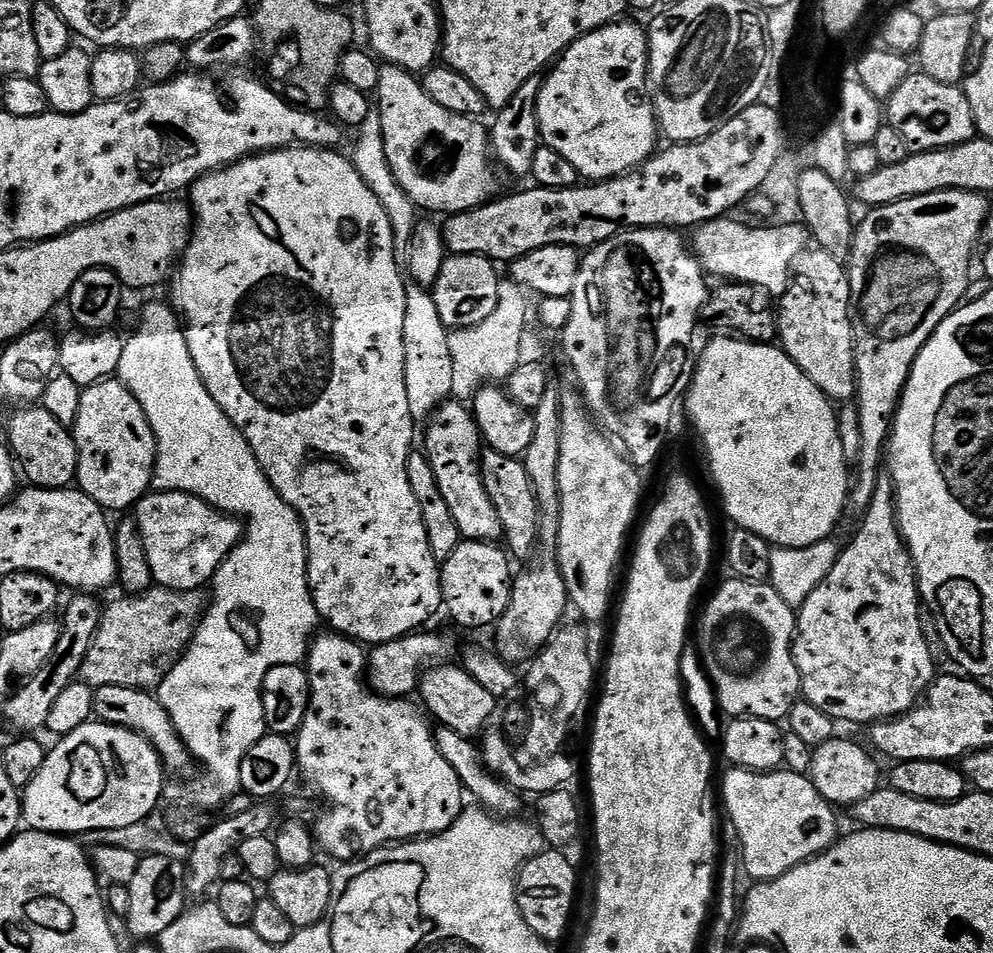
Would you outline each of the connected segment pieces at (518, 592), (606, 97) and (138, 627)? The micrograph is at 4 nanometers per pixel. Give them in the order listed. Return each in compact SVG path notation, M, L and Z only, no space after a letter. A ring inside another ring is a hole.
M549 558L541 564L536 564L533 568L528 568L524 573L517 575L512 581L512 597L508 603L508 608L504 612L504 616L498 622L500 628L500 648L498 647L498 655L505 664L520 666L523 660L531 661L547 645L548 641L557 635L556 627L560 624L560 619L564 616L564 611L569 611L570 601L568 591L566 590L566 582L560 573L559 563L555 559Z
M628 18L621 19L614 24L607 24L593 32L588 32L582 38L578 38L565 50L563 56L555 61L554 67L547 73L542 90L538 94L538 126L540 127L540 138L543 147L550 150L558 150L574 170L578 170L581 177L588 182L599 182L601 180L613 180L616 176L622 176L626 172L633 171L639 164L645 164L657 151L656 136L658 140L658 125L656 122L656 111L652 108L652 101L646 95L648 92L648 34L643 27L631 24Z
M153 586L147 592L123 598L103 609L79 679L94 690L102 686L130 686L143 692L156 690L196 635L196 627L206 611L205 593L175 592Z

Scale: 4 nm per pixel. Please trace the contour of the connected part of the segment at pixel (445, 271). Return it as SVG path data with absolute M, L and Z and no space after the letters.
M449 255L442 266L442 274L438 274L438 282L430 289L434 298L434 306L438 306L438 318L442 318L445 328L469 328L494 314L494 306L498 306L498 286L502 279L501 273L496 273L497 265L486 256Z

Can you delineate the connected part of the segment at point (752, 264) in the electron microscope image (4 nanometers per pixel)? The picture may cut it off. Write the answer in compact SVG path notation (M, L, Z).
M733 218L707 220L695 229L696 237L690 240L690 248L700 267L709 277L721 276L721 281L735 282L740 286L753 284L756 288L765 288L773 298L779 298L788 290L790 269L804 255L810 244L810 233L803 223L784 224L781 228L751 228L748 224L739 224Z

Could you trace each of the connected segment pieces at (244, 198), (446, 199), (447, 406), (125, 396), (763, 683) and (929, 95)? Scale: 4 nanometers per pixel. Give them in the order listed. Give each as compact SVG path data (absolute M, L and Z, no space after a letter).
M303 146L275 148L273 152L257 152L236 164L217 168L200 177L190 188L190 212L194 223L190 228L188 247L184 249L171 281L170 300L182 317L190 358L194 358L198 374L206 390L210 390L210 398L214 398L226 418L234 422L274 490L278 490L280 497L300 515L300 521L304 523L304 534L308 538L308 589L312 591L312 600L316 603L321 621L349 640L375 646L413 635L427 625L424 623L436 611L441 611L440 568L430 550L422 510L418 506L418 498L414 498L414 490L410 490L410 478L406 474L408 458L414 451L412 439L418 436L418 424L412 419L410 401L406 399L406 276L398 263L398 241L392 233L390 218L378 202L374 190L362 182L351 159L338 153L336 150Z
M384 64L381 67L380 77L376 80L376 96L374 92L374 104L378 109L380 118L380 133L384 139L386 148L386 162L390 166L390 170L394 174L394 178L398 182L398 186L402 186L404 193L410 198L410 202L415 204L417 209L428 212L444 212L443 214L455 214L458 212L468 212L471 208L480 208L482 205L489 203L497 195L496 184L492 181L493 161L490 159L490 132L487 127L480 125L479 119L463 116L462 114L454 114L450 110L446 110L443 106L438 106L438 102L434 102L434 98L430 98L424 93L423 83L413 73L405 71L404 68L396 68L392 64Z
M445 402L432 413L428 429L423 429L424 445L422 451L428 457L434 470L434 478L438 480L438 490L442 490L442 498L446 498L446 507L454 518L454 526L458 526L464 540L483 540L496 542L504 535L502 518L490 502L490 494L486 494L484 477L480 474L480 458L482 455L482 437L476 426L473 413L468 412L463 403Z
M109 378L98 382L94 386L83 389L82 406L78 406L78 418L74 425L74 435L76 437L76 453L78 454L76 480L81 492L84 492L90 498L94 498L94 502L98 502L101 508L111 510L113 513L115 513L114 511L120 512L123 508L131 509L140 499L148 495L152 488L152 472L156 469L156 439L154 438L154 430L150 426L150 422L138 402L138 398L134 398L134 394L130 394L128 387L120 383L119 379Z
M728 578L728 581L717 590L712 596L712 601L704 608L704 613L699 613L698 624L700 620L700 652L704 655L704 664L708 667L708 676L712 679L712 684L716 687L716 700L720 703L720 708L725 712L725 717L739 718L742 716L753 716L754 718L762 718L763 720L783 721L796 706L798 697L801 695L800 675L798 674L798 666L792 657L792 642L796 635L796 618L797 613L786 602L782 602L782 598L778 598L778 594L772 588L772 585L765 582L762 584L751 584L745 580Z
M910 74L886 102L886 122L906 138L909 149L929 152L935 148L958 146L977 135L974 114L963 87L934 82L923 74Z

